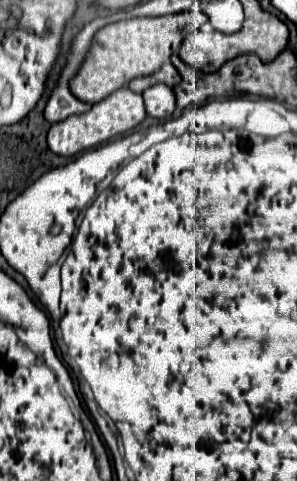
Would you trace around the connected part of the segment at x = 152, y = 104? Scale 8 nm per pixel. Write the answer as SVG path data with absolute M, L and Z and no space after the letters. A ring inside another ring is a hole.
M156 84L144 90L142 98L146 104L148 116L154 116L154 118L170 118L176 108L174 90L170 90L166 84Z

